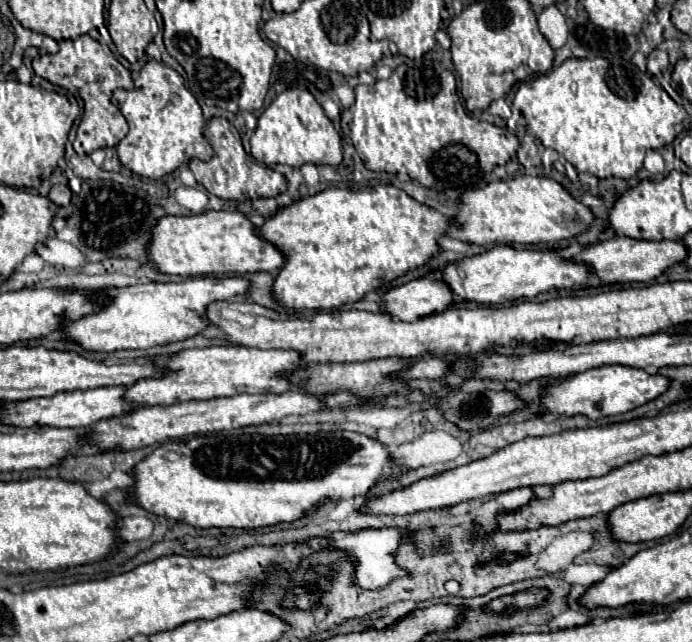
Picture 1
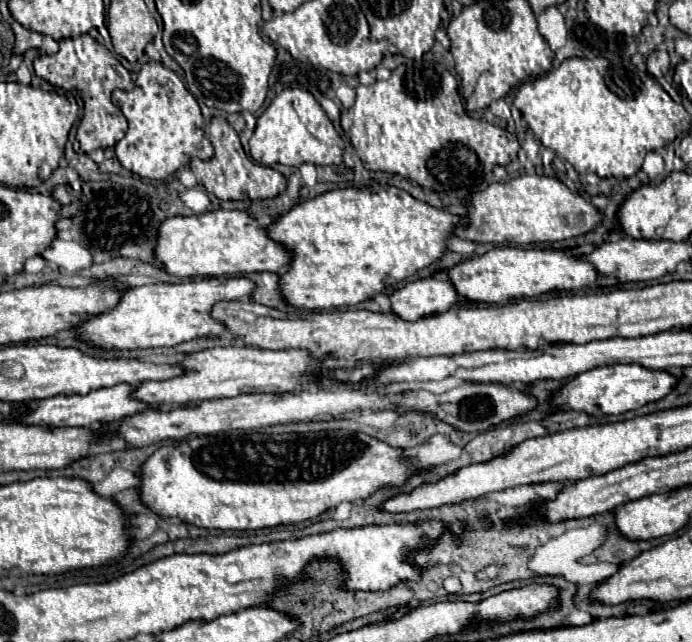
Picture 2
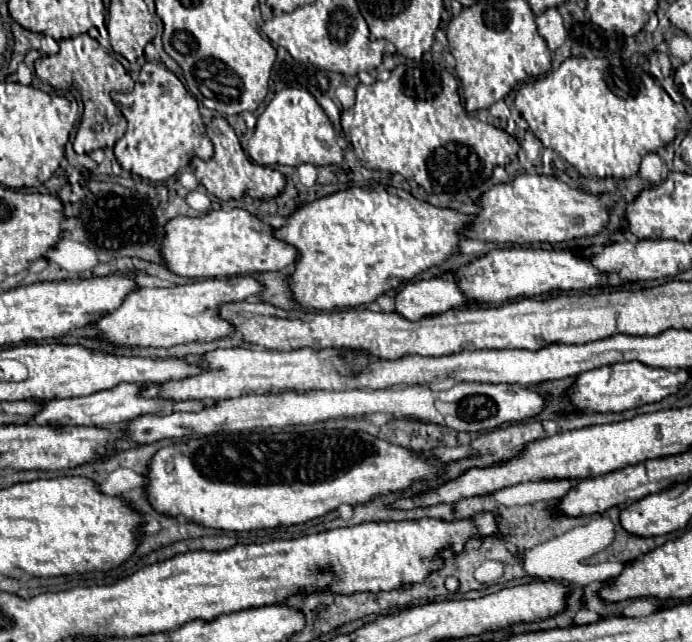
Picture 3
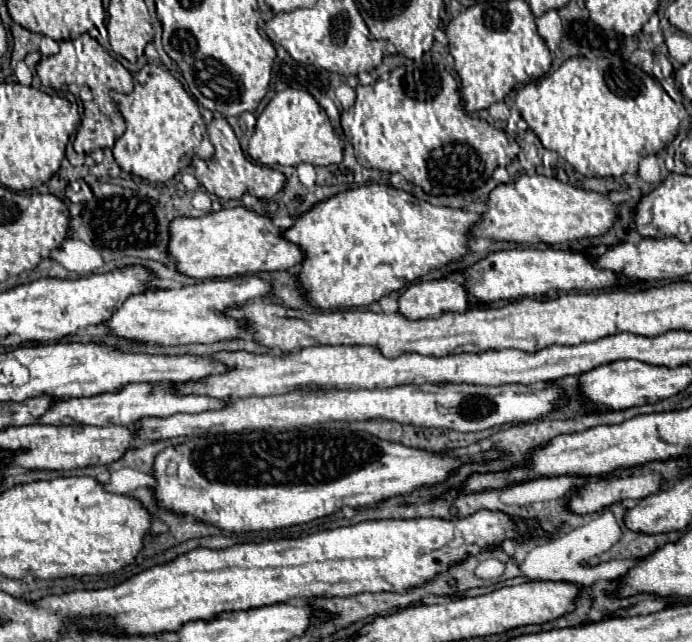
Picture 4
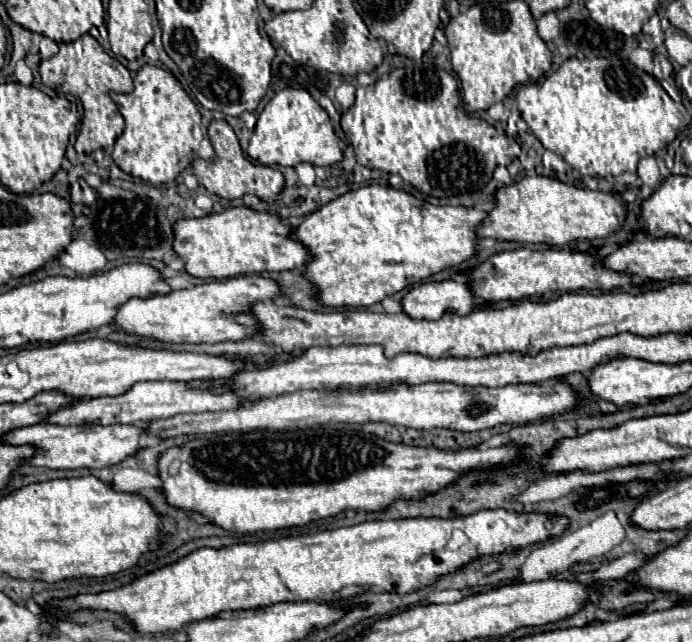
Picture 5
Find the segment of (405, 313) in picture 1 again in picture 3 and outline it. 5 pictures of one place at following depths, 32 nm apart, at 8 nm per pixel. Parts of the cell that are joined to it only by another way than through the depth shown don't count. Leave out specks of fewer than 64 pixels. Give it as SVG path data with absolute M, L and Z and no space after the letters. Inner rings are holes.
M430 278L408 282L404 290L394 296L394 306L406 320L420 320L424 316L438 316L450 308L464 308L466 298L456 282L444 278Z

